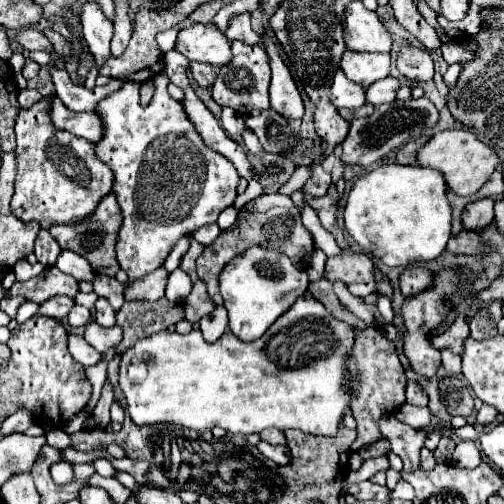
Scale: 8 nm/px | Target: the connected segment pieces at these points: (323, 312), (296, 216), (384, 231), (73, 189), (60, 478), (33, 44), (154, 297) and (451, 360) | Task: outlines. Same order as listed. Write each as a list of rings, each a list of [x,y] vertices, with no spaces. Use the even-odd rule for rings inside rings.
[[[302,295],[284,319],[272,323],[272,327],[252,343],[236,339],[230,331],[216,343],[206,343],[202,331],[190,331],[188,335],[160,331],[138,341],[122,355],[120,387],[136,425],[172,423],[200,431],[222,427],[226,433],[242,435],[276,427],[282,431],[300,429],[310,435],[336,435],[352,399],[352,379],[344,379],[344,371],[352,357],[354,339],[356,331],[350,325],[336,319],[318,299]]]
[[[290,207],[290,209],[270,209],[266,213],[256,213],[256,215],[250,215],[248,219],[244,219],[240,223],[238,229],[234,231],[228,231],[224,235],[220,235],[212,245],[208,245],[204,249],[204,253],[198,257],[198,265],[196,265],[196,271],[198,271],[198,277],[206,283],[206,289],[208,289],[208,295],[210,299],[214,301],[214,305],[222,305],[222,299],[220,299],[220,293],[218,293],[218,275],[220,275],[220,269],[224,269],[224,265],[228,261],[232,261],[236,255],[244,253],[246,249],[254,247],[254,245],[262,245],[262,247],[274,247],[274,249],[280,249],[280,253],[288,255],[292,259],[294,265],[302,267],[310,253],[314,251],[314,241],[312,241],[312,235],[306,231],[306,227],[302,225],[300,221],[300,211],[296,207]]]
[[[380,165],[354,183],[344,209],[346,229],[368,255],[384,265],[408,267],[414,261],[432,261],[452,237],[452,207],[446,191],[446,179],[436,169]]]
[[[48,99],[20,109],[16,115],[16,157],[18,175],[16,191],[12,197],[12,213],[22,221],[38,221],[42,229],[50,225],[70,225],[88,217],[98,201],[112,191],[112,171],[94,155],[94,143],[74,137],[72,133],[58,131],[50,121]]]
[[[62,461],[62,463],[56,463],[56,465],[52,465],[52,469],[50,469],[50,473],[52,473],[52,479],[58,483],[58,485],[62,485],[62,483],[68,483],[68,481],[72,481],[72,467],[66,463],[66,461]]]
[[[32,27],[20,29],[20,31],[16,33],[16,41],[18,41],[24,49],[28,49],[28,51],[46,51],[46,53],[50,53],[50,51],[54,49],[52,43],[50,43],[40,31],[36,31],[36,29],[32,29]]]
[[[164,267],[152,271],[152,275],[146,275],[140,279],[140,283],[130,283],[124,289],[126,301],[158,301],[164,297],[164,287],[168,281],[168,271]]]
[[[442,349],[442,367],[452,377],[460,377],[462,375],[462,371],[460,371],[460,357],[456,357],[448,349]]]

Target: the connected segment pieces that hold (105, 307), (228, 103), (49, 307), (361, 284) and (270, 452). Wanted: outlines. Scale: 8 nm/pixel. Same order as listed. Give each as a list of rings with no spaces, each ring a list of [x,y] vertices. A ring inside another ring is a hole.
[[[98,299],[96,301],[96,323],[102,325],[102,327],[114,327],[116,325],[116,319],[114,319],[116,311],[112,309],[112,305],[106,301],[106,299]]]
[[[240,41],[232,43],[234,59],[218,69],[218,77],[212,85],[212,97],[222,107],[232,107],[240,115],[248,115],[252,109],[268,109],[268,87],[270,87],[270,63],[268,55],[260,45],[246,45]]]
[[[60,295],[60,297],[52,297],[52,299],[44,301],[44,303],[40,305],[40,311],[38,311],[38,313],[62,321],[62,319],[66,319],[66,315],[70,313],[72,307],[74,307],[74,299]]]
[[[342,249],[336,257],[328,257],[324,277],[328,281],[344,281],[352,295],[366,297],[376,291],[372,269],[374,261],[366,253]]]
[[[260,441],[256,447],[258,447],[258,451],[260,451],[262,455],[266,455],[268,459],[272,459],[276,465],[288,465],[290,459],[292,459],[288,447],[270,447],[270,445],[264,443],[264,441]]]

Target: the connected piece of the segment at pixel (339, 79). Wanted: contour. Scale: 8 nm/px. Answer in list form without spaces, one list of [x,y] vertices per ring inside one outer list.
[[[338,71],[334,75],[330,101],[338,109],[342,109],[342,107],[346,107],[346,109],[358,109],[358,107],[362,107],[366,103],[366,91],[358,83],[346,79],[346,75],[342,71]]]

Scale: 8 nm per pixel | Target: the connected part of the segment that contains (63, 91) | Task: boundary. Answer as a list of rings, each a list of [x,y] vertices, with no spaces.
[[[50,67],[50,75],[56,87],[56,95],[62,99],[62,103],[70,111],[94,111],[98,101],[122,87],[120,79],[112,79],[106,87],[94,87],[92,91],[86,89],[84,85],[76,85],[70,81],[68,73],[64,69]]]

